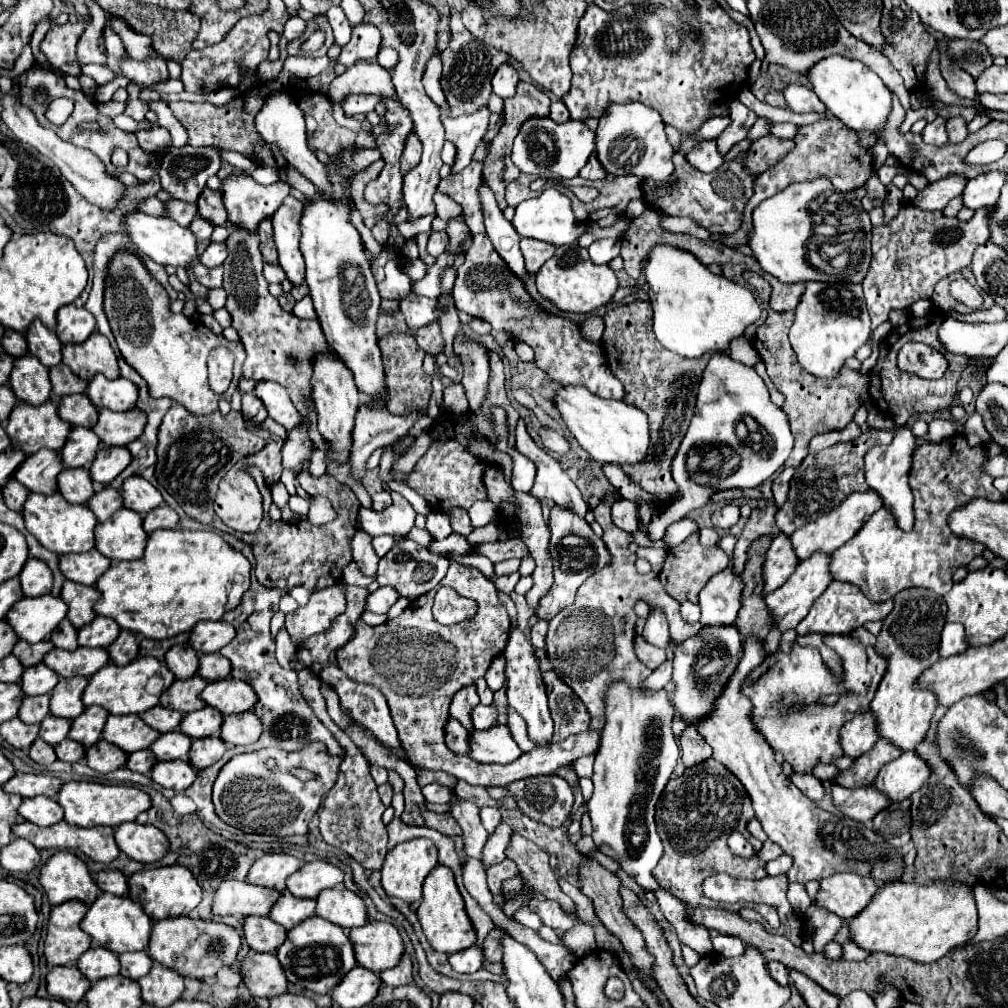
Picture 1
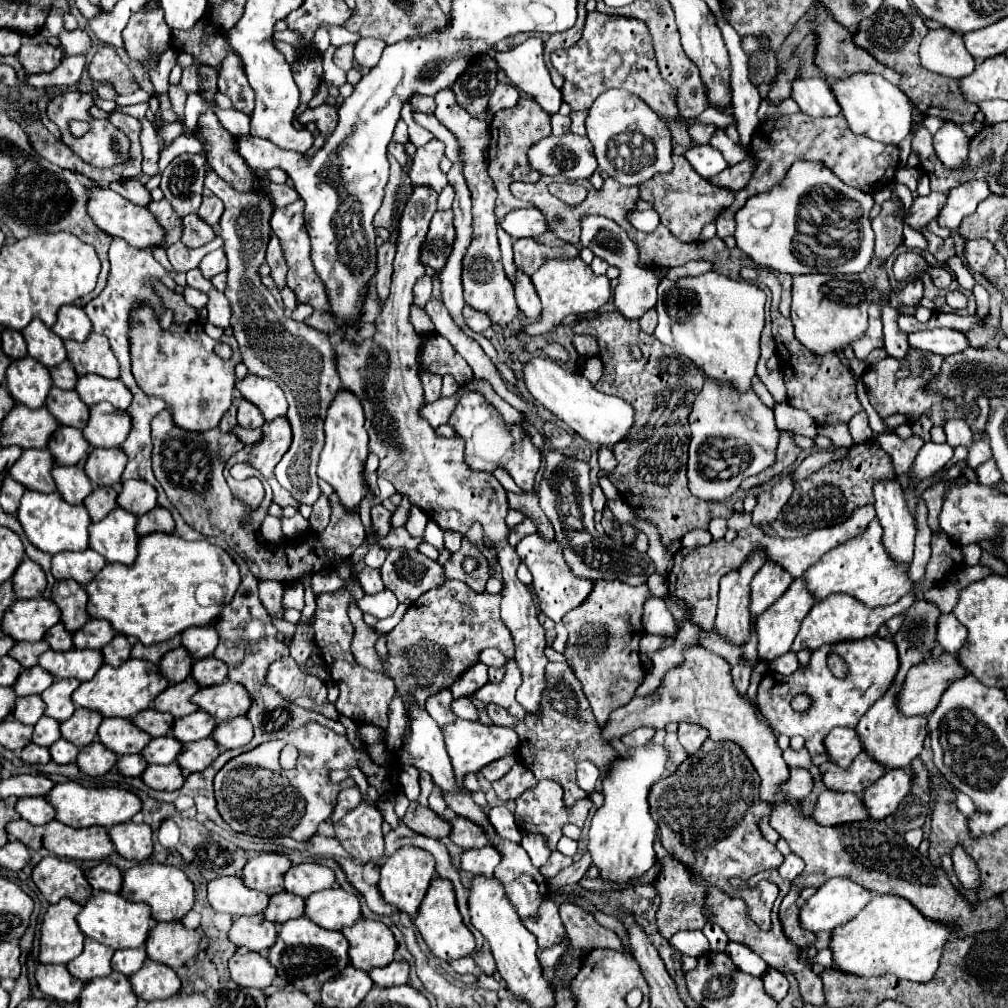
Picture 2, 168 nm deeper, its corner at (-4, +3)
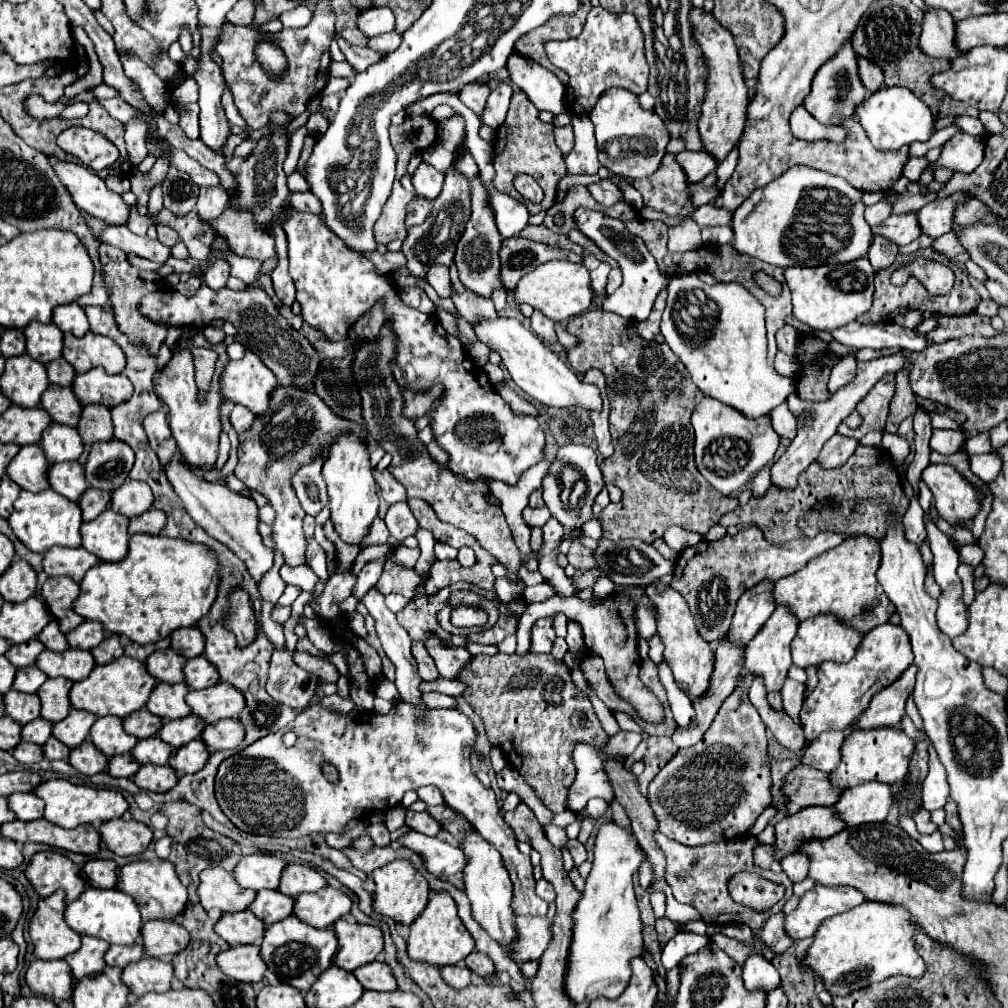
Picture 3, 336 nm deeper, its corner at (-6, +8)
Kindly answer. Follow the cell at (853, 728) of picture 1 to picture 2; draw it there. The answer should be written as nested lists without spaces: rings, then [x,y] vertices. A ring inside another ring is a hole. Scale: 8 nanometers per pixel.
[[[835,727],[825,737],[825,747],[831,763],[839,767],[849,767],[849,763],[861,753],[861,741],[857,739],[857,731],[851,727]]]

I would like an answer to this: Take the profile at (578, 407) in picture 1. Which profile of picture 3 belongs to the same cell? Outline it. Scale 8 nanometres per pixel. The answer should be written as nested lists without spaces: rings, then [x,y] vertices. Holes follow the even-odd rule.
[[[497,316],[493,320],[479,320],[473,324],[479,342],[487,344],[493,352],[501,356],[501,362],[509,370],[513,382],[531,398],[553,408],[573,408],[581,406],[585,410],[601,410],[599,388],[585,384],[579,376],[555,354],[551,352],[537,334],[527,330],[517,318]]]

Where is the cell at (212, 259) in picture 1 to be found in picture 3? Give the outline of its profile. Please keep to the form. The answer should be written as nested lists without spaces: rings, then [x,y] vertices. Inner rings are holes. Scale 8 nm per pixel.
[[[203,260],[203,270],[205,270],[205,284],[211,290],[221,290],[227,286],[227,278],[229,278],[229,264],[223,260],[215,260],[215,262],[207,262]]]

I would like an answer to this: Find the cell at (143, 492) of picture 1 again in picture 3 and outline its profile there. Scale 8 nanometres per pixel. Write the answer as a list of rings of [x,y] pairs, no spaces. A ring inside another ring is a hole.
[[[127,480],[111,494],[111,510],[131,518],[139,516],[153,504],[151,488],[139,480]]]

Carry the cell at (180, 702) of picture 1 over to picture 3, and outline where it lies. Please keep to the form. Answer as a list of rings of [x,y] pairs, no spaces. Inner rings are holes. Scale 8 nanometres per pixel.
[[[185,682],[181,684],[157,684],[155,690],[149,696],[147,702],[147,710],[159,718],[167,718],[167,720],[177,720],[177,718],[185,718],[191,714],[191,708],[185,702],[189,688],[185,686]]]

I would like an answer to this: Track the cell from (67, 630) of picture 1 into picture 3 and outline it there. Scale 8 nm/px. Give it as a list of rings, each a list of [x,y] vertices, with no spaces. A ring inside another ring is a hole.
[[[51,620],[51,622],[41,630],[41,634],[39,634],[37,638],[45,644],[47,650],[53,650],[53,652],[63,652],[63,650],[69,648],[69,646],[67,646],[67,640],[65,640],[65,634],[59,632],[59,624],[57,624],[55,620]]]

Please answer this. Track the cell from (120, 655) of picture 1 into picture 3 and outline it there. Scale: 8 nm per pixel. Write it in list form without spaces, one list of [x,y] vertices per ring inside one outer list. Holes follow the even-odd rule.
[[[109,636],[105,638],[97,648],[91,650],[93,658],[95,658],[95,664],[109,664],[113,662],[115,658],[123,656],[123,646],[119,644],[119,636]]]

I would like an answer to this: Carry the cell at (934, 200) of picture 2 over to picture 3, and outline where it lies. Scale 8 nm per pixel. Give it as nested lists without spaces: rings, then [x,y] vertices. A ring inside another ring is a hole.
[[[915,212],[901,214],[901,216],[889,216],[883,224],[873,228],[873,236],[883,236],[897,246],[911,244],[913,240],[919,238],[919,234],[921,230],[915,220]]]

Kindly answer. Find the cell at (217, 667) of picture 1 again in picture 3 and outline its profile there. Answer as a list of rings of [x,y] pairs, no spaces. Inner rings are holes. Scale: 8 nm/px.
[[[197,656],[193,660],[187,660],[185,668],[185,684],[193,690],[203,690],[209,686],[215,686],[219,682],[219,674],[211,662],[207,662],[203,656]]]

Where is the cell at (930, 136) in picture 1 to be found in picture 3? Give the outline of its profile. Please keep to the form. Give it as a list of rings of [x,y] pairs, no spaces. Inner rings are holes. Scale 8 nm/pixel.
[[[959,132],[951,140],[945,142],[939,160],[933,162],[931,166],[935,168],[945,166],[955,172],[971,174],[983,162],[983,154],[985,154],[983,136],[971,136],[967,132]]]

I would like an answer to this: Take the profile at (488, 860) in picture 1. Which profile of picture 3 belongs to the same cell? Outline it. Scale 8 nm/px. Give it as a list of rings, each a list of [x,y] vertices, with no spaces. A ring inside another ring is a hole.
[[[411,830],[407,836],[403,836],[401,842],[407,848],[411,848],[415,854],[419,854],[419,858],[423,860],[423,868],[437,878],[445,878],[455,872],[461,872],[465,866],[463,850],[439,838],[431,838]]]

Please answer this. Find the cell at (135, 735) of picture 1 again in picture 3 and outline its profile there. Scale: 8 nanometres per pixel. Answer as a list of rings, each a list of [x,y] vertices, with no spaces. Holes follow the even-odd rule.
[[[105,716],[105,718],[97,718],[95,724],[91,726],[89,732],[89,740],[107,756],[115,756],[115,754],[125,754],[131,752],[133,746],[137,744],[137,738],[127,734],[123,730],[123,720],[115,718],[115,716]]]

